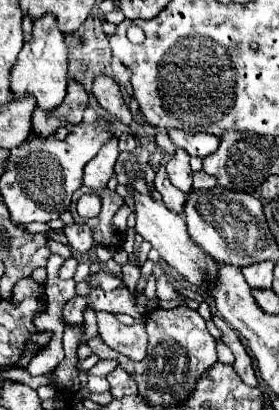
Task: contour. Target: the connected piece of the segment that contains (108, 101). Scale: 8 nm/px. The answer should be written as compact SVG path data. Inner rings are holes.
M98 74L94 78L94 86L92 86L92 94L98 100L98 104L116 120L122 120L126 124L132 122L132 114L128 110L128 106L124 104L120 86L116 80L112 80L106 74Z

